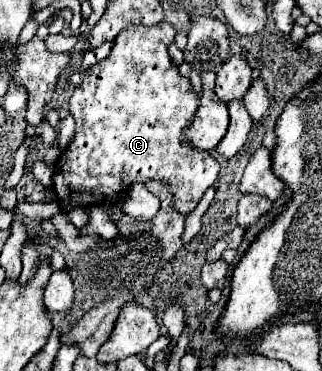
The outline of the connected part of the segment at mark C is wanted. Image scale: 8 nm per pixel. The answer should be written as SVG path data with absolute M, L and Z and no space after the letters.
M164 21L161 22L161 24L155 24L155 26L133 25L129 26L129 28L125 28L125 30L121 30L119 36L115 38L115 44L113 44L113 48L111 48L111 54L109 54L105 60L97 62L97 64L91 68L89 76L83 78L81 86L75 88L75 92L73 92L73 96L71 96L71 100L69 100L69 110L71 110L71 114L73 114L73 118L75 118L75 138L73 138L71 146L59 156L59 160L57 160L57 172L55 172L55 176L53 176L53 188L55 188L57 198L59 198L61 204L63 204L63 210L77 208L77 206L99 204L99 202L103 202L103 200L109 198L109 196L125 194L135 182L145 182L147 178L159 178L159 180L165 180L165 182L171 184L171 190L173 190L173 196L175 196L175 200L173 200L175 210L179 210L181 214L189 214L189 212L197 206L197 202L201 200L203 192L217 180L219 162L217 162L209 152L199 152L199 150L191 148L189 144L183 144L183 138L181 138L181 136L183 136L183 130L193 122L193 114L197 112L199 100L197 100L197 96L193 94L193 88L191 88L189 78L183 78L183 76L179 74L179 68L173 64L173 60L171 60L171 56L169 56L169 44L173 42L173 38L175 38L175 26Z

